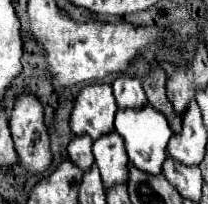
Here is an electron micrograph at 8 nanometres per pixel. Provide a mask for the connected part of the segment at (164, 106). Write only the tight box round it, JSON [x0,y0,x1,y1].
[143,66,181,134]

